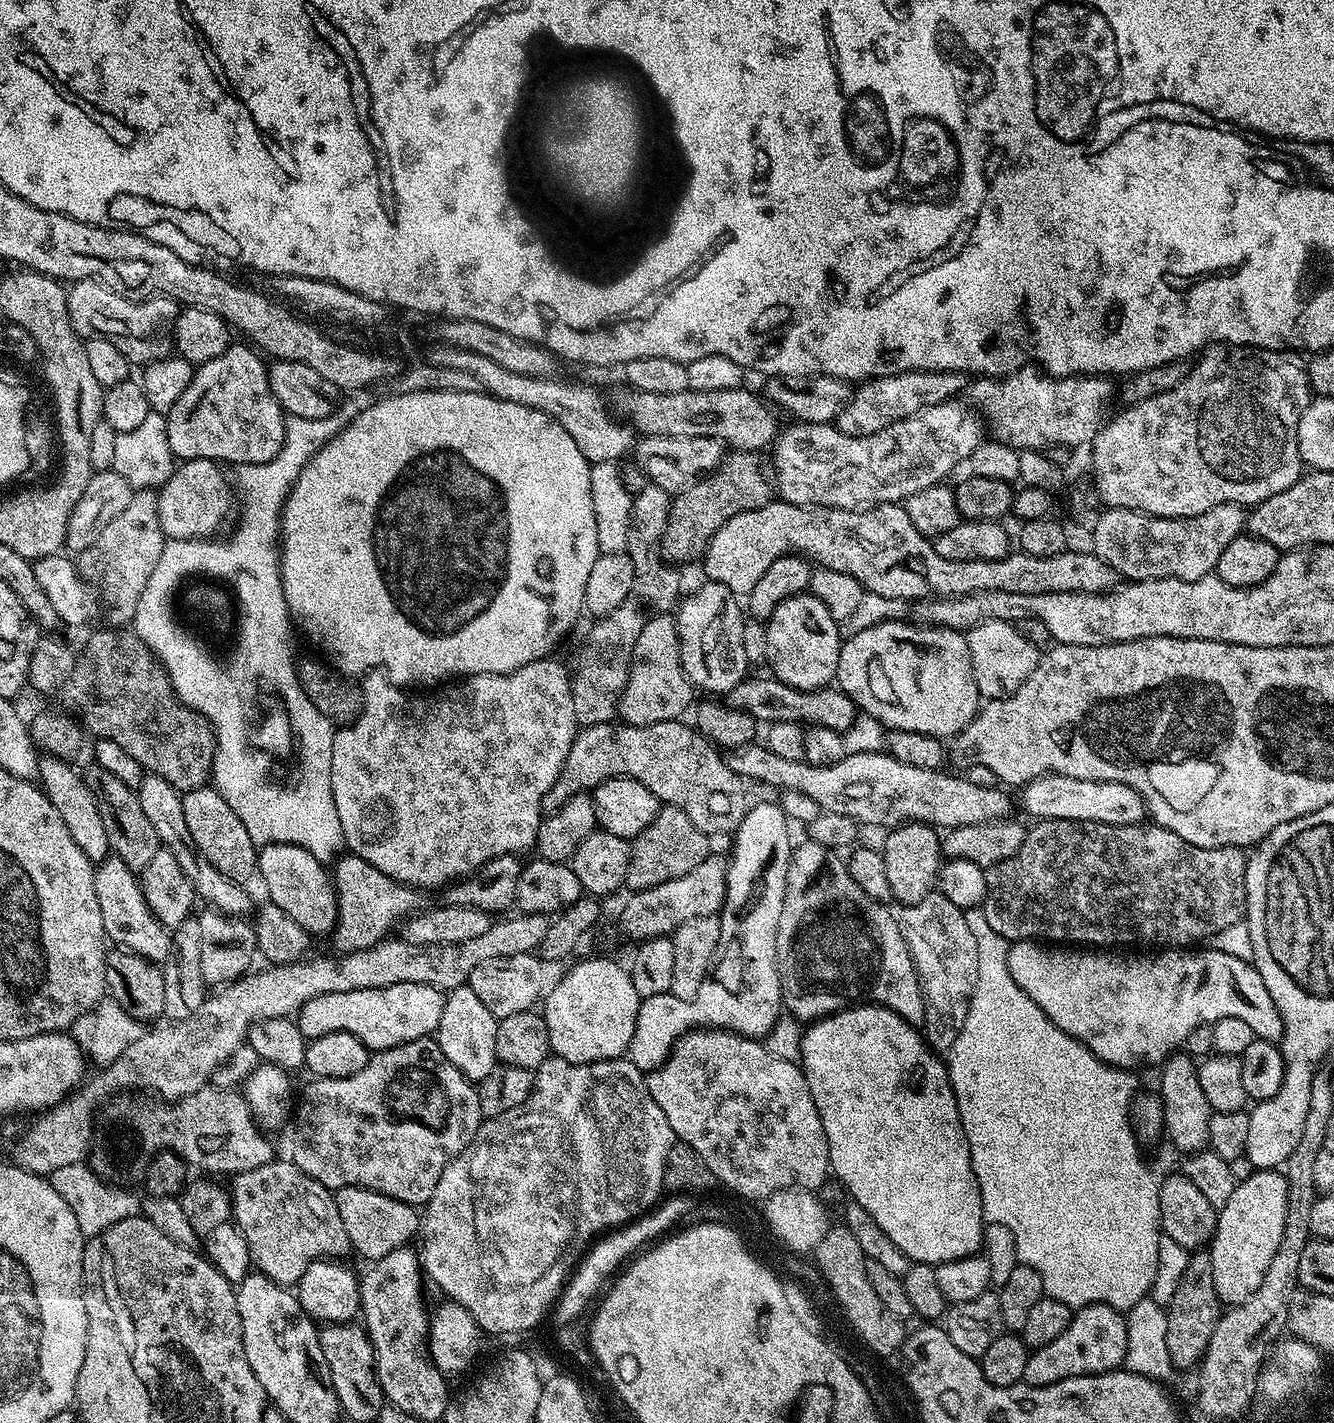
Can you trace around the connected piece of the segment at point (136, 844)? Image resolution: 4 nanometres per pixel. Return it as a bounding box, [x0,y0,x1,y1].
[83,766,162,868]

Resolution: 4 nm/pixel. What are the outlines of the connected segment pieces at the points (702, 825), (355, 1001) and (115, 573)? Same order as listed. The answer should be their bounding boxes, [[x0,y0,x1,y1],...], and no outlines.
[[541,719,746,838],[294,984,445,1050],[79,490,166,626]]

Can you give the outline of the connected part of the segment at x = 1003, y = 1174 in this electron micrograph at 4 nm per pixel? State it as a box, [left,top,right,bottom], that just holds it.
[946,907,1190,1381]

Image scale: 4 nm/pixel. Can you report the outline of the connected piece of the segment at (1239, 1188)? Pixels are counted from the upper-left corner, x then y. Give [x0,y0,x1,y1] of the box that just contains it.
[1207,1170,1287,1305]

